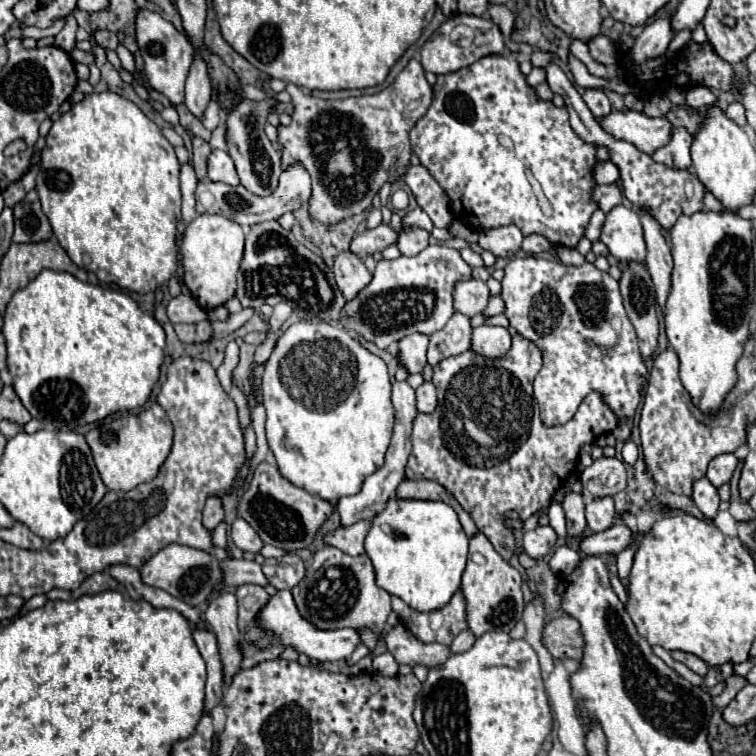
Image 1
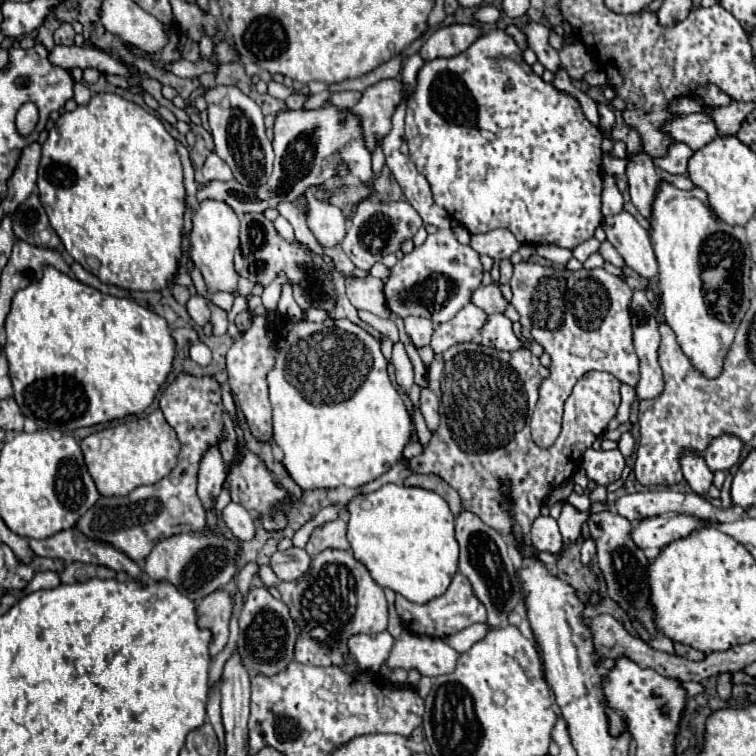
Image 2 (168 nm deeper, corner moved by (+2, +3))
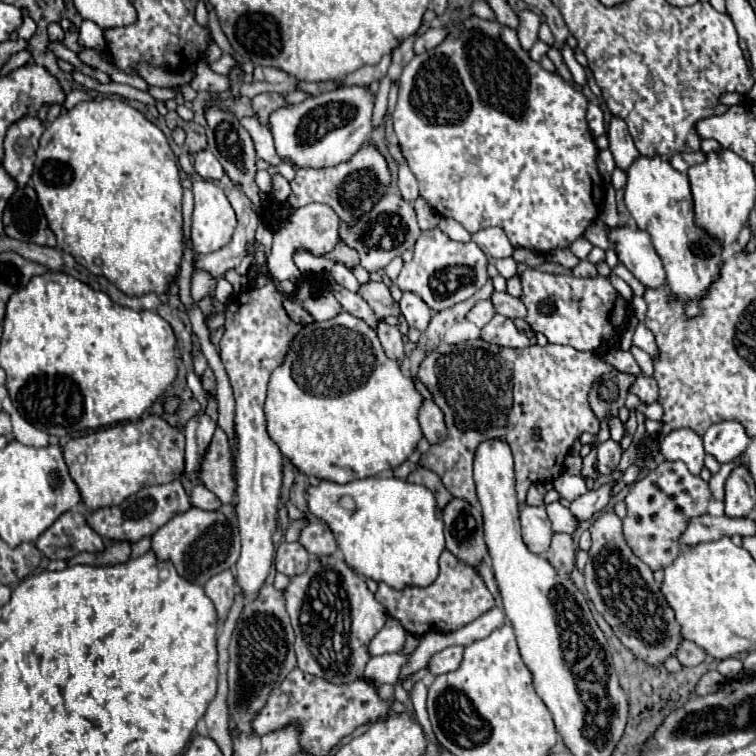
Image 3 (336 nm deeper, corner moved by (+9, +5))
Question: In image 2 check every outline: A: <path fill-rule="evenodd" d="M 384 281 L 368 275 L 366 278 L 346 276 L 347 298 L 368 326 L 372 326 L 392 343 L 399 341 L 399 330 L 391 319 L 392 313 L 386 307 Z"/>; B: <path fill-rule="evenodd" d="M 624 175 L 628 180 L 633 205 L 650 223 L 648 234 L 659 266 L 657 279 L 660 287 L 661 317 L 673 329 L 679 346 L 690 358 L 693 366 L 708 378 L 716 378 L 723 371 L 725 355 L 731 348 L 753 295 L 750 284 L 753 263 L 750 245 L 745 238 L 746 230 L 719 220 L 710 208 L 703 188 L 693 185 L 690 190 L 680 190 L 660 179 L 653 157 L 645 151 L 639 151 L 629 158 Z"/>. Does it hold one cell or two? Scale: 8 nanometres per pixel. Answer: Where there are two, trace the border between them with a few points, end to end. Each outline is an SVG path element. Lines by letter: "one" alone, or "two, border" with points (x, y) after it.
A: two, border (358, 311), (367, 310), (378, 317), (390, 319)
B: two, border (660, 179), (650, 204), (649, 221)

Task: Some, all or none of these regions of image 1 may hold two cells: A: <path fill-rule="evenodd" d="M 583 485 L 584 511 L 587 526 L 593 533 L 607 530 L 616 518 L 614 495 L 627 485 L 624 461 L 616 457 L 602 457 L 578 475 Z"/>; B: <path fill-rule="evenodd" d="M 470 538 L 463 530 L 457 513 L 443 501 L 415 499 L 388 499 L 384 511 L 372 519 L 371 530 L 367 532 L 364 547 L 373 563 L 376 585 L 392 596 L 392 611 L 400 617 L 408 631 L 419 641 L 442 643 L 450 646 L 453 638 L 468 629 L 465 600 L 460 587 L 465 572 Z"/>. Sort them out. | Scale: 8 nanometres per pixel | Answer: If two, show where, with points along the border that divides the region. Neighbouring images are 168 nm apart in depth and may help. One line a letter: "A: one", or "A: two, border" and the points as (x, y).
A: two, border (613, 496), (600, 496), (592, 498), (585, 503)
B: two, border (460, 590), (441, 608), (429, 612), (420, 612), (398, 596), (392, 596)

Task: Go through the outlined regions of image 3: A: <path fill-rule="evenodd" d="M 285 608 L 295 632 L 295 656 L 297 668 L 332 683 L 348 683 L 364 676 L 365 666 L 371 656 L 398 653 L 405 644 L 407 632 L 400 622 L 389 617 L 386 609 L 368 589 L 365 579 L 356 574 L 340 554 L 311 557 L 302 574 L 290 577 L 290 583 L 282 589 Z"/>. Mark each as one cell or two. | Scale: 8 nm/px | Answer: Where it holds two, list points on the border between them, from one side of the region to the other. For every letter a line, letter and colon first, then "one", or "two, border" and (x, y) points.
A: two, border (388, 616), (380, 629), (365, 646), (366, 653), (370, 657)

